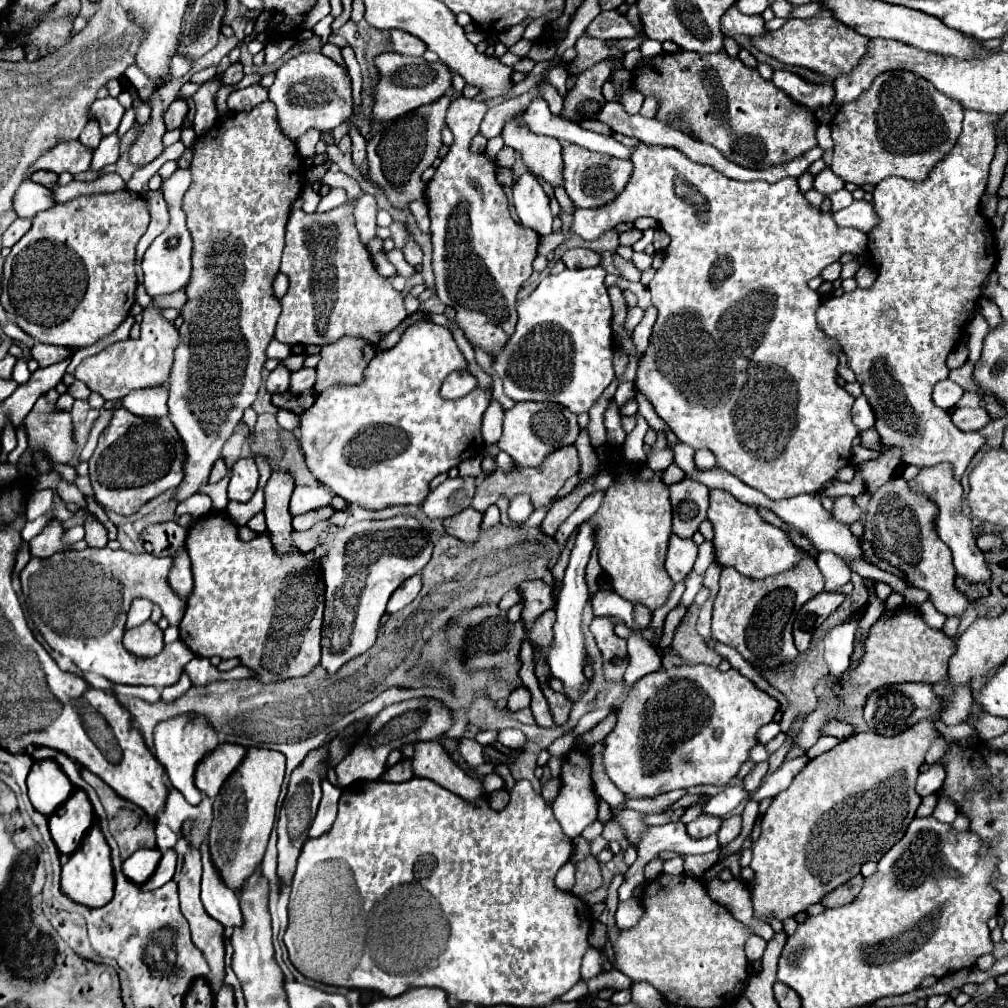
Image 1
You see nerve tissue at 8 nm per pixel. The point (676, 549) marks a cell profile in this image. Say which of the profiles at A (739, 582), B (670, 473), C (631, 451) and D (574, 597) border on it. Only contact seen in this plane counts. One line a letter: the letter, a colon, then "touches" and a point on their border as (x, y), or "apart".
A: apart
B: apart
C: apart
D: apart

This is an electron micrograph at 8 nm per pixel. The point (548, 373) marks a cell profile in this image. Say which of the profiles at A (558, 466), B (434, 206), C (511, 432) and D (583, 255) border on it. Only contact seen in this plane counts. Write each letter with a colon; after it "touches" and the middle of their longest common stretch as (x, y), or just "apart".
A: apart
B: touches (510, 337)
C: touches (550, 401)
D: touches (582, 268)

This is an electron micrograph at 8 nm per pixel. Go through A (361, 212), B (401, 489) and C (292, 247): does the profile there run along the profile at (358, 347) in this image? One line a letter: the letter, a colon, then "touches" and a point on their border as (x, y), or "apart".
A: apart
B: touches (351, 383)
C: touches (348, 335)

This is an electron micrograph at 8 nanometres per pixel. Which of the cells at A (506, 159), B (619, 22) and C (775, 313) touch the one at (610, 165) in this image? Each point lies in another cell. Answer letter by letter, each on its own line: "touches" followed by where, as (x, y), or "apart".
A: apart
B: apart
C: touches (616, 195)

